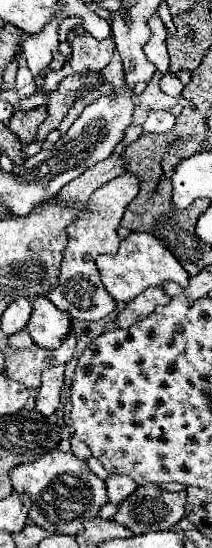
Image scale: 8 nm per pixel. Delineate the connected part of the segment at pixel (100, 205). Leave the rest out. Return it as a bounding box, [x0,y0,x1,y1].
[47,173,139,321]

